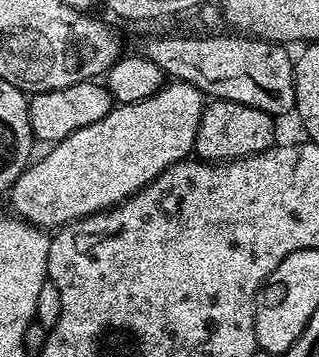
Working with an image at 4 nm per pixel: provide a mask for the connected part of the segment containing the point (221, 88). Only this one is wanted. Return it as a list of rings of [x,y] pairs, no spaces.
[[[224,33],[228,35],[210,35],[206,39],[183,39],[180,35],[160,35],[154,39],[144,39],[138,47],[139,54],[144,55],[150,61],[154,61],[154,65],[158,65],[158,69],[163,71],[165,76],[169,80],[179,81],[181,83],[189,83],[194,85],[204,94],[206,97],[211,97],[212,99],[225,99],[226,101],[238,101],[242,105],[247,107],[253,107],[254,109],[262,109],[267,115],[273,117],[281,117],[280,115],[292,115],[296,109],[296,90],[294,89],[294,73],[296,72],[296,64],[294,62],[293,56],[290,54],[288,56],[289,48],[287,46],[278,43],[267,43],[265,39],[254,39],[251,37],[235,37],[233,34]]]

